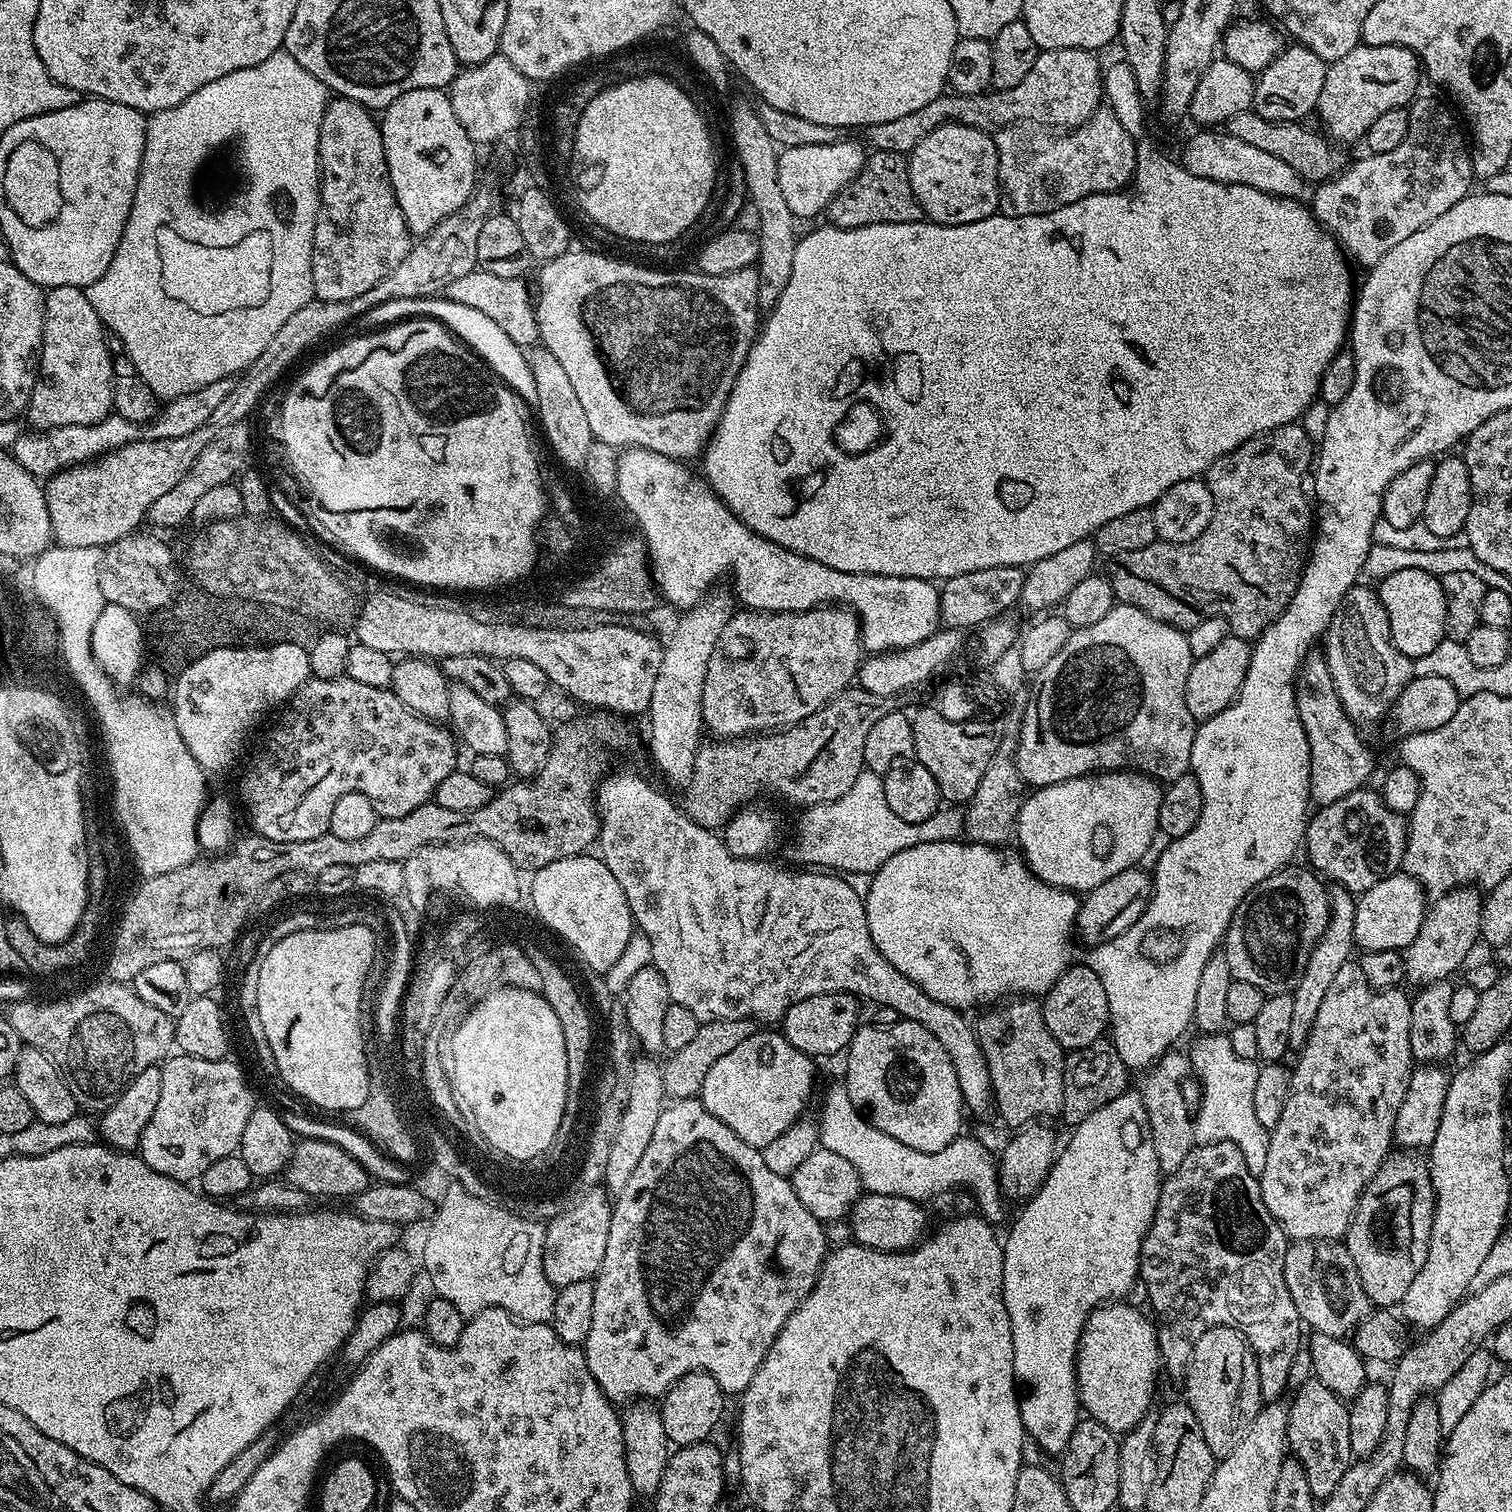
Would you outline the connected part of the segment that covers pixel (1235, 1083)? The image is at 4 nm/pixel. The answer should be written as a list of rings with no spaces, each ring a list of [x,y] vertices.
[[[1200,1034],[1192,1044],[1190,1068],[1200,1075],[1200,1109],[1195,1109],[1192,1125],[1197,1144],[1230,1142],[1238,1146],[1250,1174],[1259,1178],[1266,1170],[1266,1153],[1270,1151],[1270,1130],[1254,1114],[1254,1085],[1258,1082],[1260,1064],[1238,1058],[1227,1035]]]

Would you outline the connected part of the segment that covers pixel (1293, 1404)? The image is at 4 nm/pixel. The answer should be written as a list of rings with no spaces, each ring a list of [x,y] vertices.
[[[1311,1379],[1295,1389],[1296,1397],[1288,1404],[1288,1447],[1291,1455],[1300,1461],[1306,1470],[1310,1490],[1317,1501],[1323,1502],[1327,1496],[1334,1494],[1334,1486],[1342,1482],[1342,1474],[1346,1474],[1354,1457],[1350,1450],[1350,1418],[1348,1404],[1336,1396],[1329,1388],[1322,1386],[1318,1379]]]

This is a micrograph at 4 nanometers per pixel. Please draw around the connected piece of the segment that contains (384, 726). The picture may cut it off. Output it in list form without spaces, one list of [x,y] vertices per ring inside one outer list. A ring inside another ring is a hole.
[[[345,675],[337,676],[334,680],[309,678],[293,693],[283,712],[284,717],[273,726],[272,733],[268,736],[268,745],[261,752],[253,754],[252,761],[245,766],[244,773],[240,776],[240,804],[244,807],[249,822],[252,823],[251,831],[257,836],[265,836],[267,840],[289,844],[290,842],[306,842],[310,838],[325,835],[330,826],[330,813],[334,811],[334,802],[338,802],[338,798],[343,798],[346,794],[366,794],[366,798],[370,798],[370,802],[374,802],[374,810],[381,820],[402,818],[406,814],[410,814],[410,810],[418,810],[418,806],[429,803],[435,797],[436,787],[442,782],[442,778],[446,778],[446,774],[457,771],[458,768],[458,764],[456,764],[457,737],[443,723],[427,720],[425,716],[411,712],[394,695],[391,687],[366,686],[365,683],[354,682],[354,678]]]

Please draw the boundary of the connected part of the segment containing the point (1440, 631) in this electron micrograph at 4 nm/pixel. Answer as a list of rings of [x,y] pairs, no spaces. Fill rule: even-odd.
[[[1399,572],[1379,581],[1378,591],[1390,622],[1392,641],[1403,656],[1411,661],[1417,660],[1442,643],[1446,626],[1446,598],[1441,593],[1439,579],[1428,572]]]

